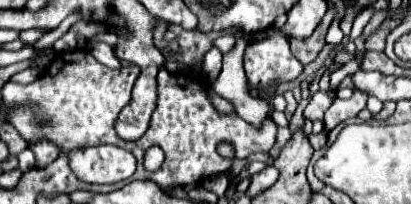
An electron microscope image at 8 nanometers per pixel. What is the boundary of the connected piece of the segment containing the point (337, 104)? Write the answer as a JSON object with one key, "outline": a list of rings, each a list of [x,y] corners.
{"outline":[[[355,90],[351,99],[343,100],[336,98],[333,105],[325,111],[325,127],[331,131],[335,125],[349,117],[357,117],[361,109],[367,105],[368,95],[362,91]]]}

